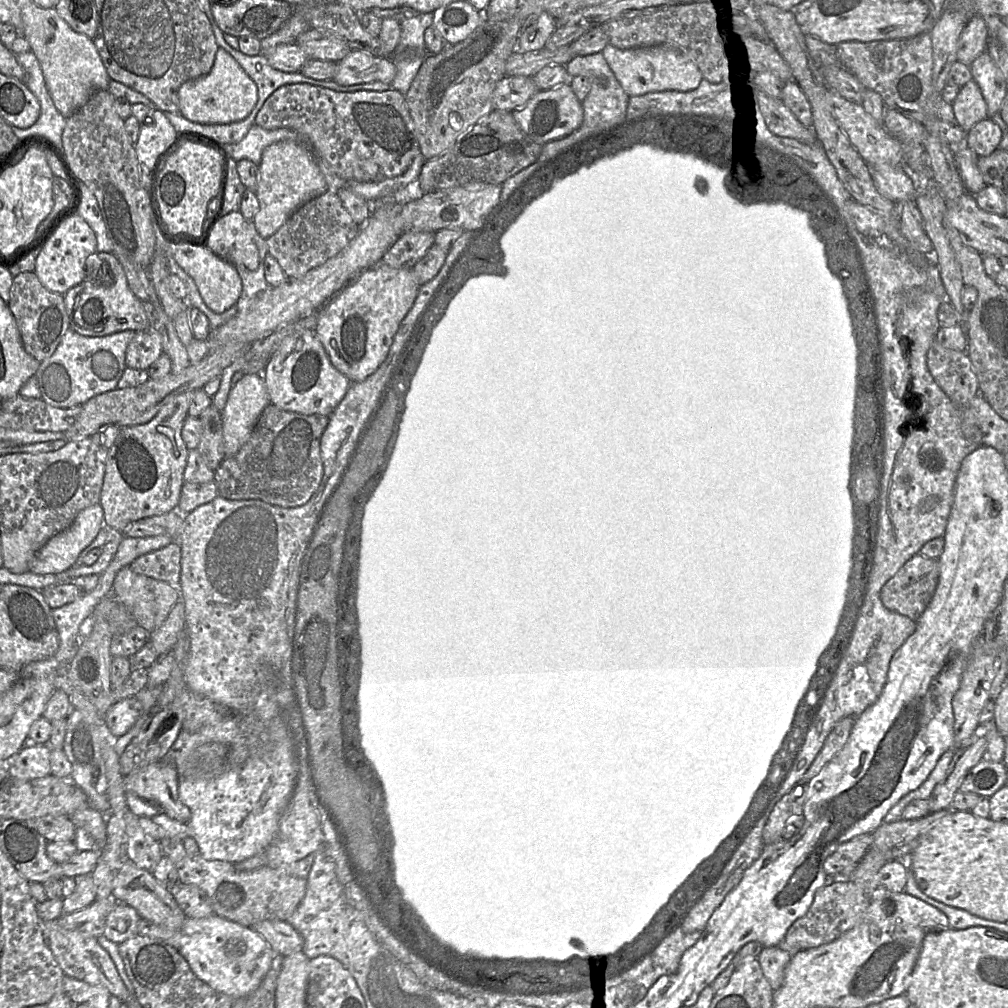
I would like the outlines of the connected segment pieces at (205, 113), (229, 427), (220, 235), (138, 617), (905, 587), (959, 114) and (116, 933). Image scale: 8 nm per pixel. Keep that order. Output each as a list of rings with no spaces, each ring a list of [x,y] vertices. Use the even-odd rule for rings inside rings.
[[[219,47],[210,72],[183,83],[178,90],[178,99],[180,114],[188,120],[201,124],[228,124],[249,116],[257,103],[258,90],[237,61]]]
[[[244,374],[231,387],[221,411],[225,458],[238,452],[269,404],[265,381],[257,374]]]
[[[240,211],[231,212],[225,216],[220,215],[209,232],[206,247],[233,265],[243,265],[254,271],[259,266],[259,251],[252,237],[246,231],[248,221],[252,220],[246,220]]]
[[[130,566],[120,569],[113,581],[112,595],[123,604],[134,617],[137,625],[148,632],[157,629],[168,617],[172,608],[181,600],[178,587],[169,583],[137,574]]]
[[[921,553],[912,556],[882,587],[880,598],[886,608],[917,621],[933,597],[939,578],[939,559]]]
[[[974,80],[960,87],[952,107],[959,125],[965,132],[979,121],[989,118],[987,104],[979,85]]]
[[[118,903],[109,913],[105,922],[103,936],[116,944],[134,937],[140,916],[136,910],[124,903]]]

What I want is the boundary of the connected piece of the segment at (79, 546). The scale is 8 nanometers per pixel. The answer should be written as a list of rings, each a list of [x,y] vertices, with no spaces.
[[[99,503],[81,510],[69,527],[51,537],[39,549],[28,571],[58,574],[70,569],[103,527],[104,513]]]

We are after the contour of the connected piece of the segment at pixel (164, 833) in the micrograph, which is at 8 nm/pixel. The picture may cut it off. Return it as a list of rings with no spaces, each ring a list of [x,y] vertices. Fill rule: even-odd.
[[[163,812],[152,817],[138,817],[138,824],[146,835],[159,842],[164,839],[182,841],[190,836],[187,824],[173,820]]]

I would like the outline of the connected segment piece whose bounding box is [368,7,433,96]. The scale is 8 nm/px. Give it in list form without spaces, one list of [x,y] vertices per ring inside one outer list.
[[[410,7],[372,8],[368,12],[381,19],[393,18],[400,25],[399,45],[389,59],[396,67],[396,75],[391,87],[405,96],[424,58],[429,55],[424,43],[424,32],[432,26],[433,14]]]

